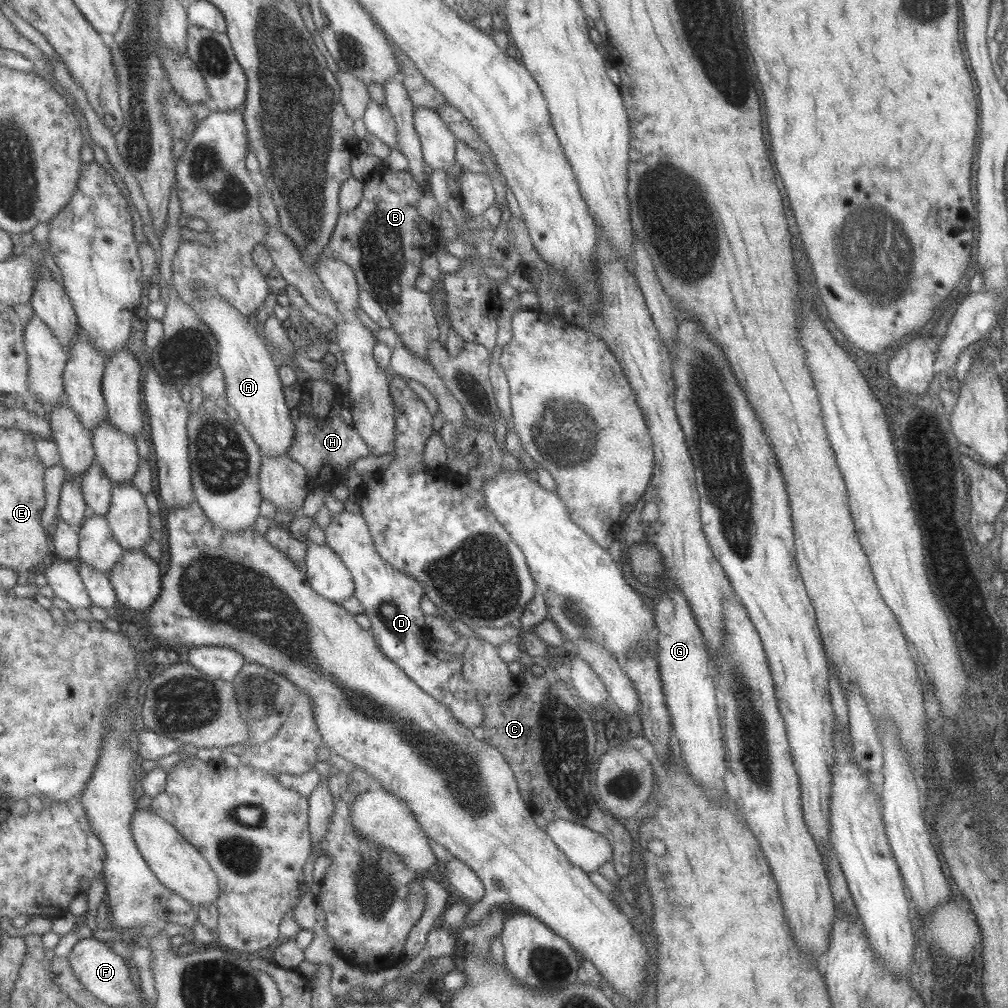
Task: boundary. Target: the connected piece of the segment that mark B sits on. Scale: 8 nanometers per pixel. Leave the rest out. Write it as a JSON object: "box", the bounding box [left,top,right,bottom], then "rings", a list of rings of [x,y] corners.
{"box":[324,170,440,358],"rings":[[[409,170],[391,171],[375,174],[365,184],[365,196],[361,204],[355,210],[342,212],[338,226],[331,238],[331,242],[325,248],[324,257],[335,258],[351,266],[357,275],[359,289],[371,292],[379,303],[384,304],[383,309],[391,318],[392,328],[402,339],[402,344],[412,350],[421,358],[430,358],[430,346],[432,342],[439,340],[439,320],[435,316],[432,293],[419,287],[419,279],[423,274],[423,258],[425,254],[433,254],[439,248],[440,236],[438,228],[427,222],[420,214],[416,204],[423,198],[422,188],[413,178]]]}

